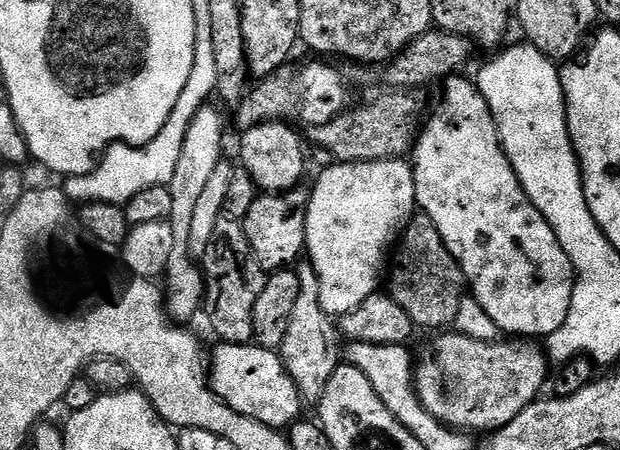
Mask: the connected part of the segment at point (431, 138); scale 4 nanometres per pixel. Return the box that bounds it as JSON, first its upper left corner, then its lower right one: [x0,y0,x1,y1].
[411,77,575,337]

